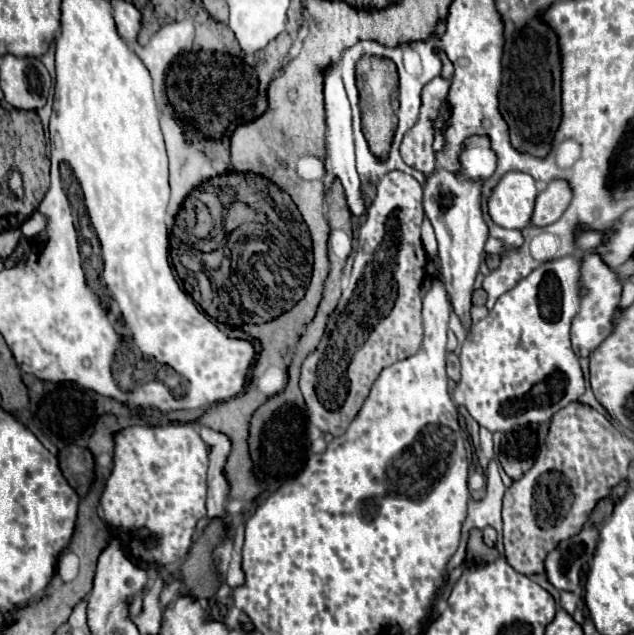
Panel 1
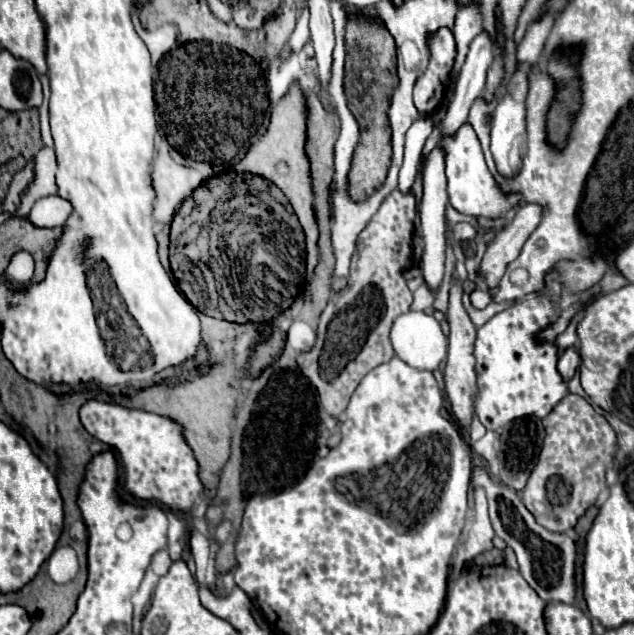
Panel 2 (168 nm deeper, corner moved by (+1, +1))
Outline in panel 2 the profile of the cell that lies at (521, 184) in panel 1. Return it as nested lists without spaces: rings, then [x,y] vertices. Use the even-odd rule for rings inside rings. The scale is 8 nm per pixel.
[[[464,122],[454,136],[440,138],[438,148],[444,152],[444,164],[446,164],[446,194],[448,204],[456,208],[460,214],[466,216],[486,216],[486,218],[498,218],[508,214],[518,204],[518,194],[504,196],[492,178],[488,166],[484,164],[484,154],[480,148],[480,140],[472,128],[470,122]]]

